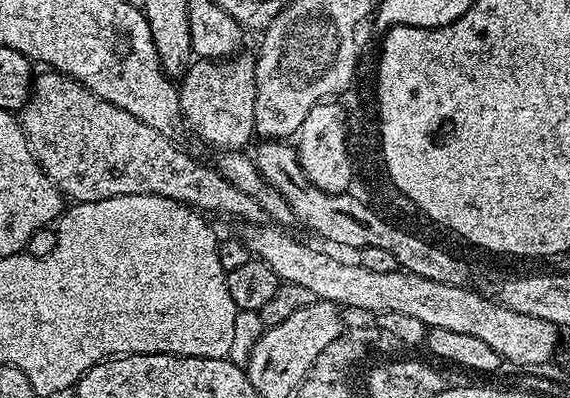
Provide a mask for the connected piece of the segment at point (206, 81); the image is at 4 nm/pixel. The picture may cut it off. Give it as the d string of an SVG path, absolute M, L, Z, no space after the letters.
M234 56L224 60L197 60L190 65L185 77L180 79L181 116L189 126L209 146L218 146L218 151L241 150L255 134L255 68L252 57Z

